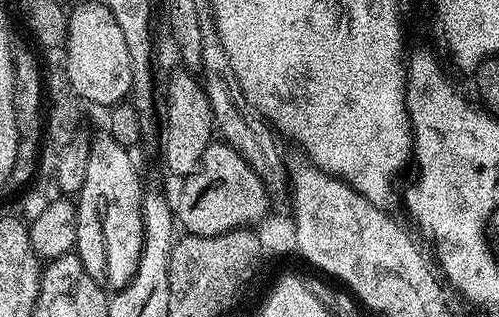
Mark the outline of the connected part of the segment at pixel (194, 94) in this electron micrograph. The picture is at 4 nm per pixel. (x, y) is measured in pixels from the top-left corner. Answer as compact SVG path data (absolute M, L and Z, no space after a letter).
M180 68L177 74L168 78L168 115L164 118L164 131L160 134L160 154L164 157L164 166L176 177L186 178L186 171L196 158L202 160L206 148L213 145L214 119L210 100L205 87L196 83L195 76L187 69Z

